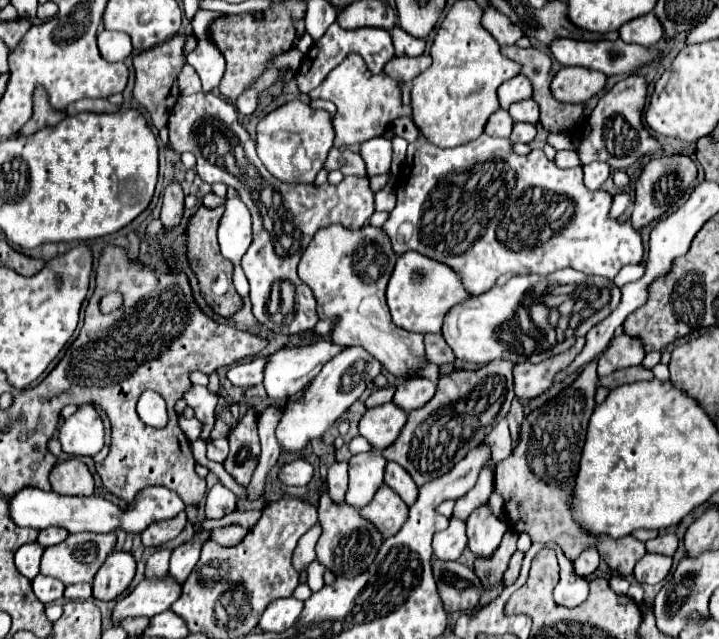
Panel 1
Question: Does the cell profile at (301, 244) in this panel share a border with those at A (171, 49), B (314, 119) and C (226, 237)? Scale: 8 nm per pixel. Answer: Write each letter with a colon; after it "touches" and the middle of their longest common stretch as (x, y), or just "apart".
A: touches (169, 115)
B: touches (270, 172)
C: touches (249, 246)

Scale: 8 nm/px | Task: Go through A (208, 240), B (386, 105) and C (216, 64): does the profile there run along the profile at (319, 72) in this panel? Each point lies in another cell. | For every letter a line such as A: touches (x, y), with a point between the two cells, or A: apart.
A: apart
B: touches (342, 62)
C: apart

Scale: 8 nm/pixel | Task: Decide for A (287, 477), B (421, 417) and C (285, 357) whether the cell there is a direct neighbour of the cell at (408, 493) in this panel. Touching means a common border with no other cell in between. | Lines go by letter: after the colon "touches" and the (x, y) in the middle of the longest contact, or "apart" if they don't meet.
A: apart
B: touches (406, 471)
C: apart

